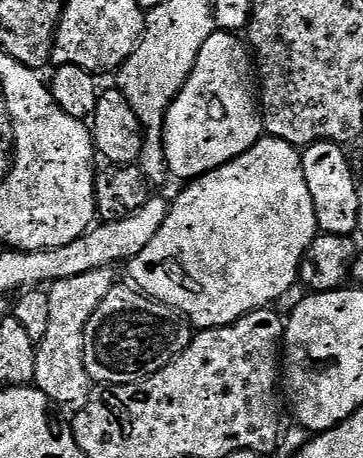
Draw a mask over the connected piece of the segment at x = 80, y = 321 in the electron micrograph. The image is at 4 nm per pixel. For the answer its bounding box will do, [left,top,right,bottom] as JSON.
[34,268,117,414]

